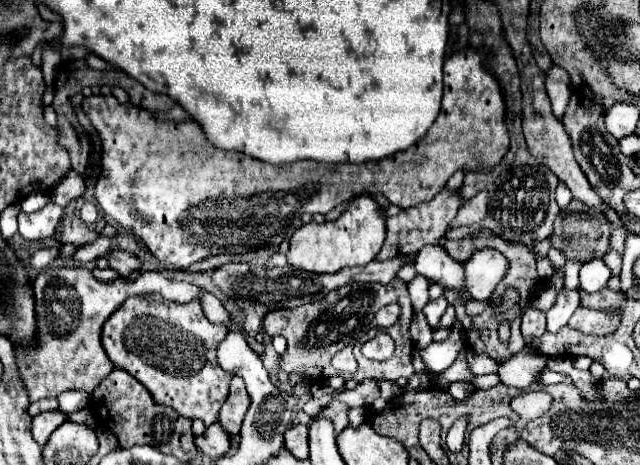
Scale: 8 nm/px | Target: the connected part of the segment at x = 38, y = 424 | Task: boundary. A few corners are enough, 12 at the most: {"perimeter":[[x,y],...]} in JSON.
{"perimeter":[[42,412],[32,418],[32,436],[44,446],[66,420],[64,412]]}

